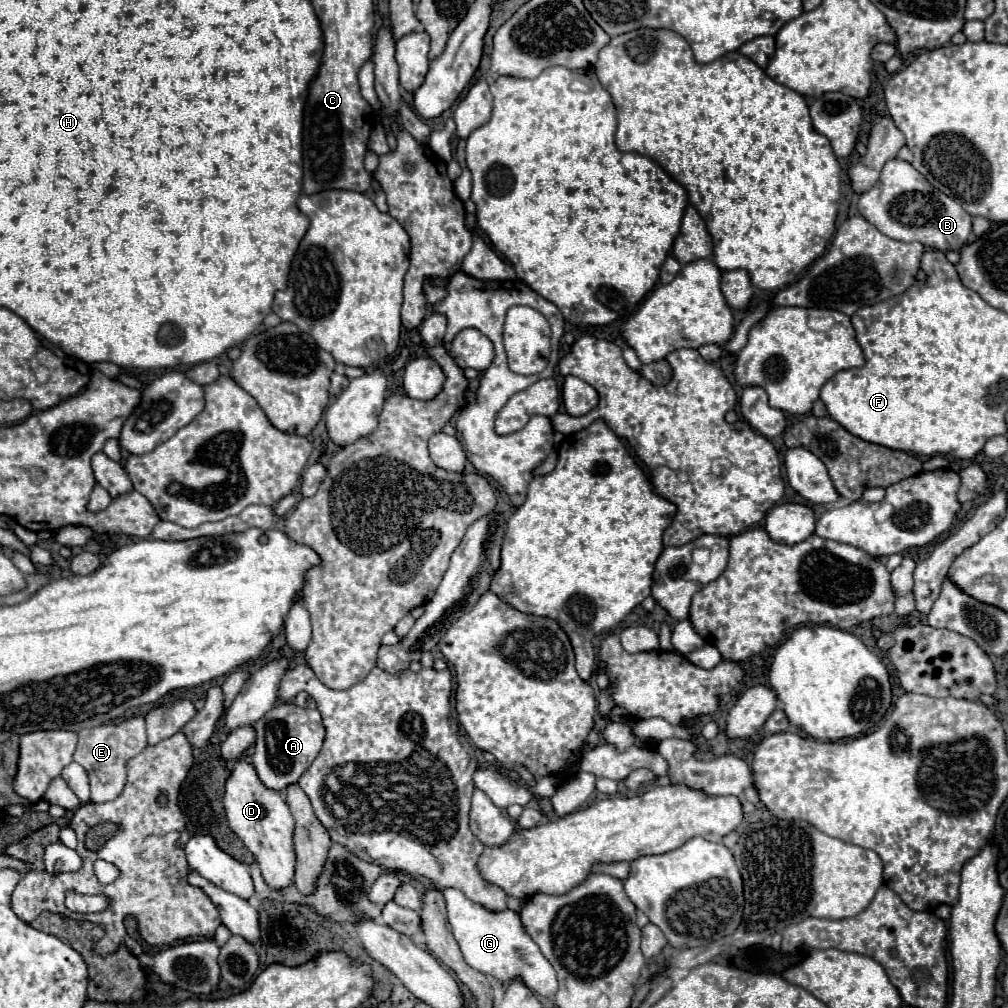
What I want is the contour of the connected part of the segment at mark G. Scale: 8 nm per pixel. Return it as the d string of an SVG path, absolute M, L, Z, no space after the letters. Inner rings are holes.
M442 888L442 894L446 898L452 932L460 944L464 960L472 968L490 974L500 982L510 982L514 978L520 978L530 990L538 992L540 996L556 994L558 990L556 972L550 966L550 962L544 958L544 954L538 950L538 944L526 934L526 928L522 926L518 912L488 910L482 904L468 900L456 888Z

